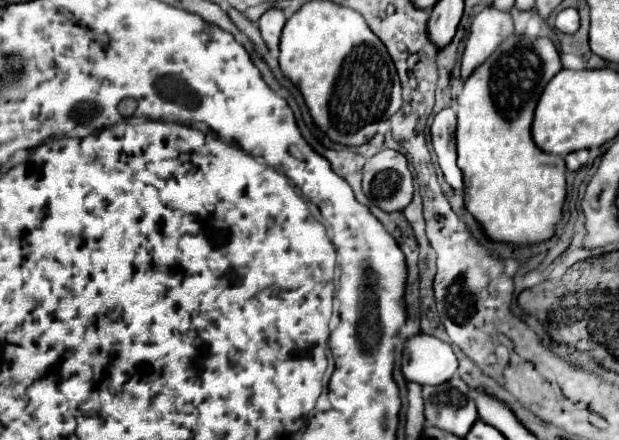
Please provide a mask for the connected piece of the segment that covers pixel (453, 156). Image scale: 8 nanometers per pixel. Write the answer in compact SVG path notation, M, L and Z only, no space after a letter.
M443 109L435 115L431 125L431 143L439 157L439 167L445 175L445 181L453 189L463 189L463 173L457 167L457 147L455 147L455 109Z

